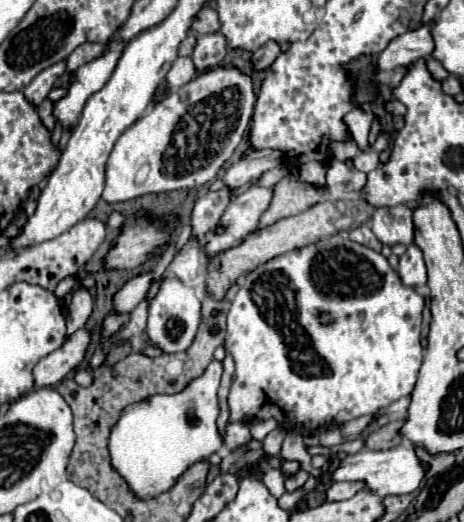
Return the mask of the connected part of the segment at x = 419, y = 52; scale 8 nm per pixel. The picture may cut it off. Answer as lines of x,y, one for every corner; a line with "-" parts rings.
423,23
413,31
407,31
379,55
379,69
389,71
401,65
411,65
419,59
427,59
433,53
433,37
431,37
431,23

